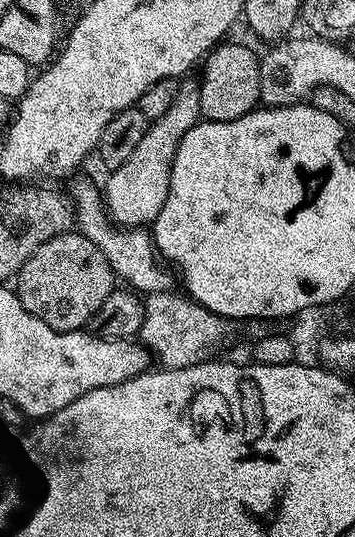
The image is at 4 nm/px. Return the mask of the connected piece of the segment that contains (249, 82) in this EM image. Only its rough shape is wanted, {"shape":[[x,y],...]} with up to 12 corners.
{"shape":[[237,42],[205,55],[197,91],[206,122],[258,109],[261,64]]}

